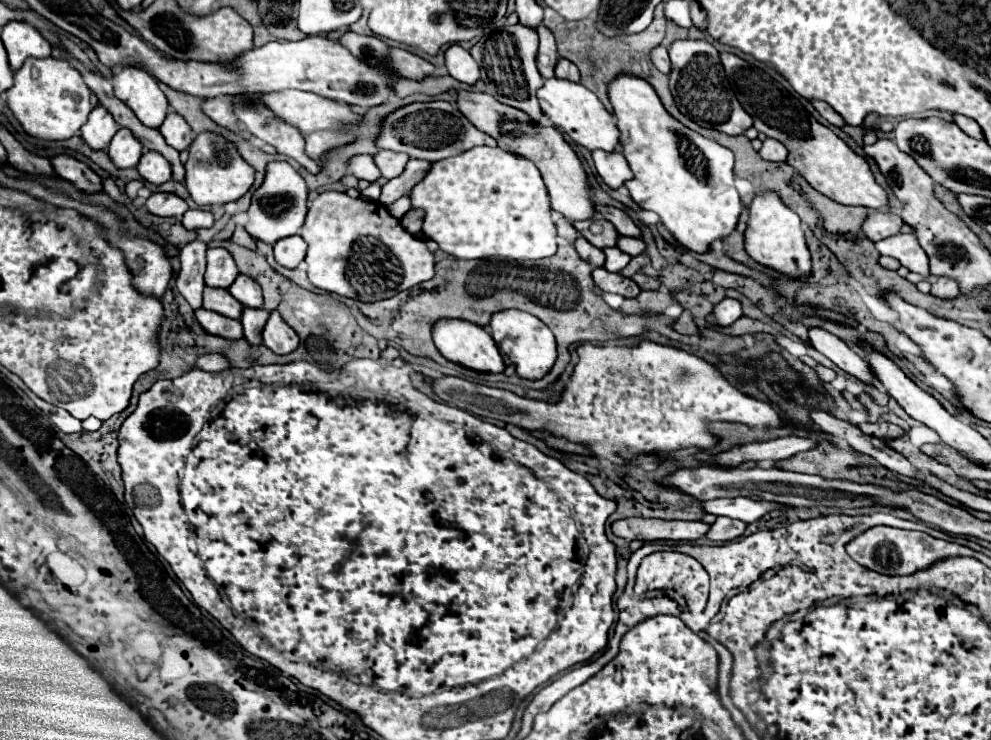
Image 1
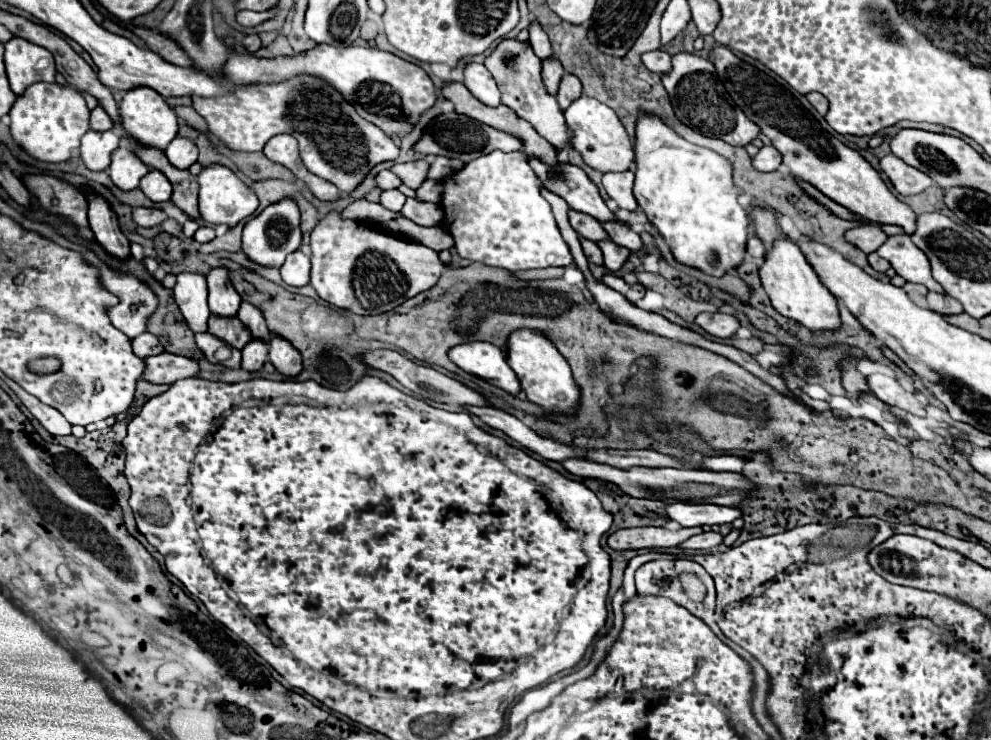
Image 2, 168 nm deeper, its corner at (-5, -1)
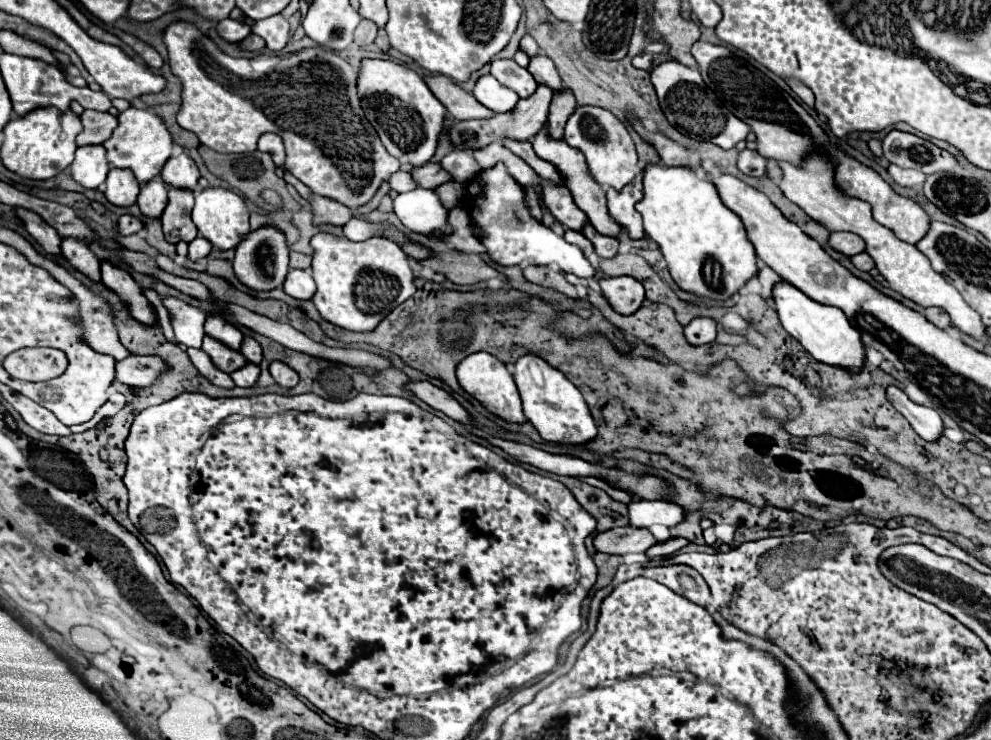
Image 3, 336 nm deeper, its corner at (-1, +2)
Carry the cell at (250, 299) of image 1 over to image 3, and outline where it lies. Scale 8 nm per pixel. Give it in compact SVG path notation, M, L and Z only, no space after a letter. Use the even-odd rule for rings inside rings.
M245 335L243 337L243 341L241 341L241 353L247 357L247 361L253 361L253 363L261 363L261 359L263 359L263 355L261 355L261 345L253 339L253 337L249 337L249 335Z

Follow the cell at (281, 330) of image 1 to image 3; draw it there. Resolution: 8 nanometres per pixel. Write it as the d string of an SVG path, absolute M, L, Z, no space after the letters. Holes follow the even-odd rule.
M271 361L271 365L269 365L269 371L271 371L271 375L273 375L273 379L279 383L279 385L283 385L283 387L295 387L297 385L297 381L299 381L299 375L297 375L297 371L293 371L289 365L285 365L283 361Z

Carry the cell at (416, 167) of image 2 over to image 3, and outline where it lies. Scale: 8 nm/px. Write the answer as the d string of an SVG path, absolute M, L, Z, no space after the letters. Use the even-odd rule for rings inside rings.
M425 163L421 167L413 167L411 177L423 189L435 189L441 183L451 181L451 175L439 163Z

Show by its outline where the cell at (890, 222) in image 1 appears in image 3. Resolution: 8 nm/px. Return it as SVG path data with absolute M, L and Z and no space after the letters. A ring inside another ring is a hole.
M837 231L837 233L831 233L829 237L829 245L835 249L835 251L841 251L849 257L865 251L865 241L855 235L855 233L849 233L849 231Z

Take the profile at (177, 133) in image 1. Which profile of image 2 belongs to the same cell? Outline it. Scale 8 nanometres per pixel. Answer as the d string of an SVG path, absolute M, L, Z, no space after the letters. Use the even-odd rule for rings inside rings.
M177 136L165 150L167 160L179 170L189 170L189 166L197 162L197 154L199 152L197 152L195 142L191 142L187 138L181 138L181 136Z

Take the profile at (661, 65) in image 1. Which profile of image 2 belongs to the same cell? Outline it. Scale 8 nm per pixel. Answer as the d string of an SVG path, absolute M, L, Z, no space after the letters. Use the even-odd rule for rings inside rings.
M655 50L655 52L645 52L641 56L643 64L647 70L655 72L655 74L665 74L671 70L671 56L663 50Z

